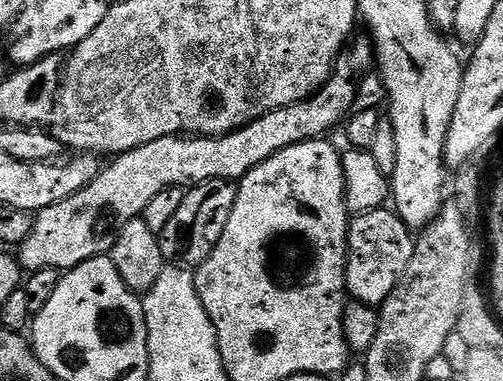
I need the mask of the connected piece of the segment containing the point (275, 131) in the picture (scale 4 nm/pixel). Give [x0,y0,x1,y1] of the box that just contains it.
[16,42,376,273]

